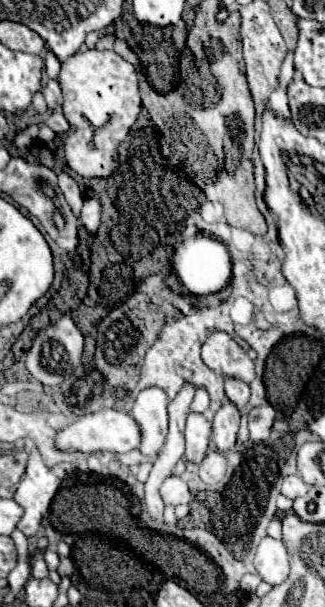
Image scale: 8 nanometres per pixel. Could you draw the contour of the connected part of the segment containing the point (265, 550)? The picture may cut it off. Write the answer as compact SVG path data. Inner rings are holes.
M264 537L258 545L254 567L262 581L270 585L280 585L288 577L288 555L282 539Z

